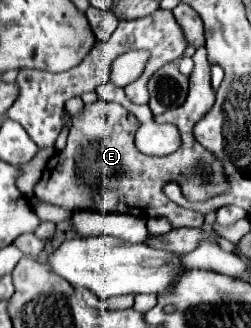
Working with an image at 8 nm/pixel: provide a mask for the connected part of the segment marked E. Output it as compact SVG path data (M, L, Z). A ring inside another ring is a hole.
M198 48L194 54L194 72L190 74L190 92L186 102L180 108L174 108L174 112L164 112L158 116L158 122L170 122L176 124L182 136L182 146L168 156L162 158L154 158L154 156L146 156L140 154L134 146L134 132L138 128L138 120L134 116L130 116L130 112L126 112L120 104L114 102L96 102L96 104L86 104L84 112L74 120L74 126L68 134L68 144L62 152L56 152L56 156L52 156L52 160L48 160L44 174L40 178L40 182L34 188L34 194L38 198L38 202L46 202L46 204L54 204L54 206L62 206L66 210L100 210L100 212L120 212L120 214L132 214L138 218L152 218L152 216L164 216L170 220L170 224L174 228L182 228L182 226L202 226L202 214L194 212L186 208L180 208L178 204L174 204L172 200L168 200L162 194L162 186L168 180L180 180L180 182L192 182L192 186L196 186L194 182L200 182L198 170L194 170L196 164L204 164L206 168L212 168L214 174L214 186L216 190L222 186L222 168L220 164L212 158L212 154L208 150L204 150L198 140L194 138L194 126L198 124L200 116L204 116L212 104L214 104L214 90L210 86L210 62L206 60L206 48Z

